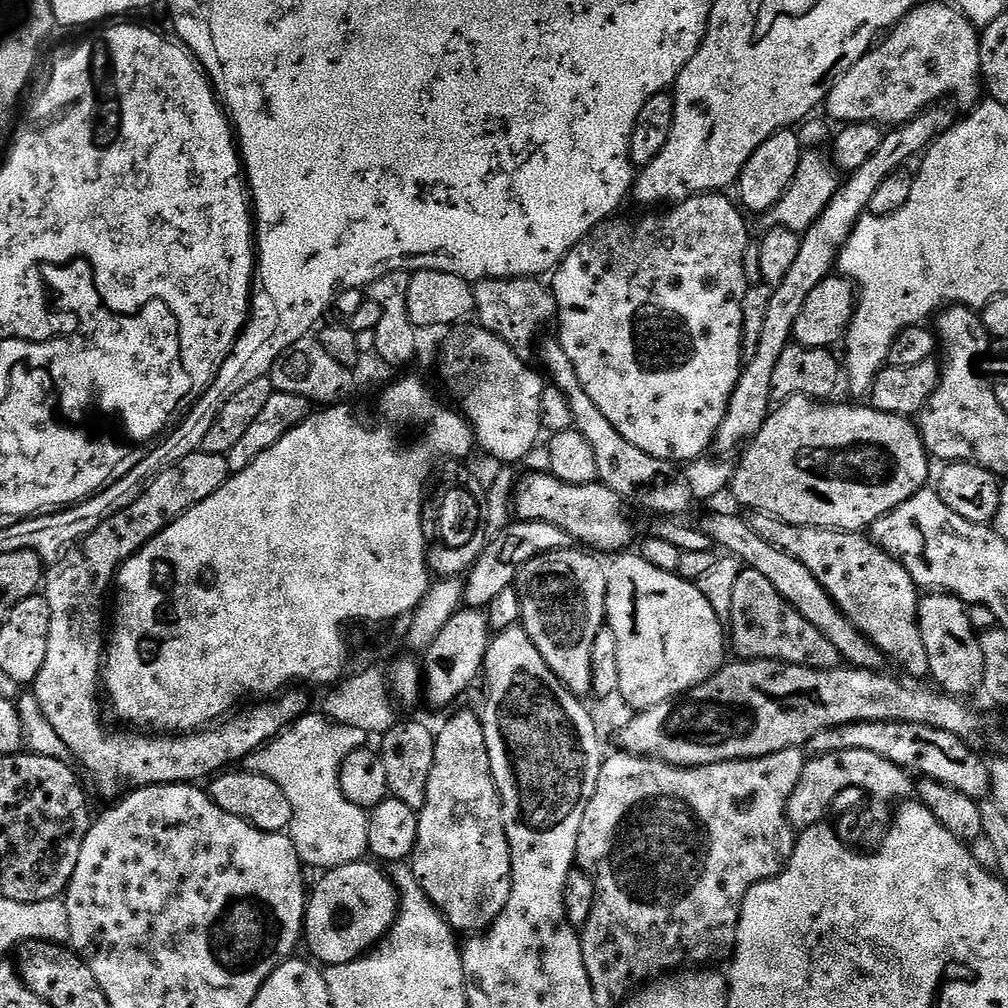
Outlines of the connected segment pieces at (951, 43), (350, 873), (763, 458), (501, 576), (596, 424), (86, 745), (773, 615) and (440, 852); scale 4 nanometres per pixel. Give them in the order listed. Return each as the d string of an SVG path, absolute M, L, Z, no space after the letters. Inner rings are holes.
M922 2L908 15L903 16L895 28L891 29L879 43L869 48L862 59L854 62L854 66L850 66L850 70L846 70L846 74L838 77L829 87L826 101L826 109L828 108L829 112L827 115L833 121L840 120L839 122L844 124L895 126L905 124L908 120L919 116L925 108L947 101L949 98L961 109L964 107L964 110L977 107L982 96L980 32L976 25L961 14L959 8L951 3L948 4Z
M363 858L350 865L331 868L320 876L316 889L311 889L308 909L304 911L302 940L321 965L354 962L371 952L396 921L400 893L396 891L393 877L389 873L387 876L379 863L367 862Z
M795 396L789 400L783 401L779 406L773 407L768 413L766 422L762 430L758 430L752 437L750 443L743 449L744 457L740 460L738 467L732 473L732 483L730 493L740 504L752 508L753 513L771 516L777 520L783 520L786 524L801 524L811 528L836 528L840 532L864 532L871 529L872 524L880 516L884 516L890 510L902 506L914 493L920 491L929 483L928 463L930 457L928 449L924 447L924 439L920 436L919 427L909 417L895 416L889 412L879 412L878 409L871 406L865 406L863 403L852 402L856 404L832 404L833 402L821 402L812 400L809 396Z
M513 519L493 536L496 537L485 543L484 549L480 551L480 557L463 577L463 603L469 608L487 609L488 604L494 602L498 593L515 585L516 575L526 562L547 552L557 552L563 548L573 547L574 544L570 534L566 534L566 530L558 530L558 526L554 526L554 522Z
M559 339L546 340L538 348L540 360L544 363L543 371L551 387L557 388L566 396L573 428L594 449L594 463L598 466L597 481L614 490L614 494L624 497L625 501L632 503L633 500L634 503L641 504L648 511L654 512L653 515L666 518L683 516L691 504L694 504L692 489L683 473L679 473L671 461L654 458L644 450L638 450L638 446L626 442L626 438L622 438L622 434L618 434L618 430L614 430L614 425L606 419L606 414L598 410L598 405L590 398L590 394L582 390L582 382L578 382L578 370L574 370L574 362L570 362L570 357L562 350Z
M203 450L188 454L169 468L161 468L152 480L144 484L143 492L132 505L104 517L94 531L77 540L47 569L42 581L42 595L50 606L50 638L46 642L46 662L42 662L42 670L38 670L38 678L31 684L30 691L36 696L46 721L50 722L58 737L66 742L73 761L77 765L80 763L88 771L89 778L104 792L119 793L121 790L145 788L155 784L196 784L204 782L200 780L207 781L239 765L251 752L269 743L309 711L307 694L296 692L304 690L288 690L271 702L257 703L260 705L250 709L249 712L240 710L215 726L183 734L141 734L136 730L107 732L103 722L100 721L102 665L106 660L104 599L107 596L109 599L113 591L116 573L135 552L146 546L146 542L150 542L158 533L166 530L166 526L170 526L186 510L210 498L214 490L225 484L229 475L227 455L210 454Z
M744 567L734 585L730 644L736 647L737 657L745 660L779 660L782 664L797 664L803 668L838 668L842 664L834 642L814 630L814 626L770 586L768 579L753 568Z
M455 712L436 732L434 766L426 786L426 802L418 809L418 842L410 857L410 870L452 929L460 934L479 934L496 919L510 898L512 855L506 838L504 808L490 770L483 719L477 713L475 716L472 712Z

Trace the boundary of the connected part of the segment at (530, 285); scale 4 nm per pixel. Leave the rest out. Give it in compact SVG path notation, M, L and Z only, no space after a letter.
M525 278L523 280L482 280L473 287L472 293L476 303L474 316L480 327L490 330L490 334L498 334L498 338L502 338L502 342L506 342L506 346L510 346L515 352L521 354L528 354L532 347L533 351L541 339L540 331L547 324L551 325L556 319L556 299L552 296L551 287L536 278Z

